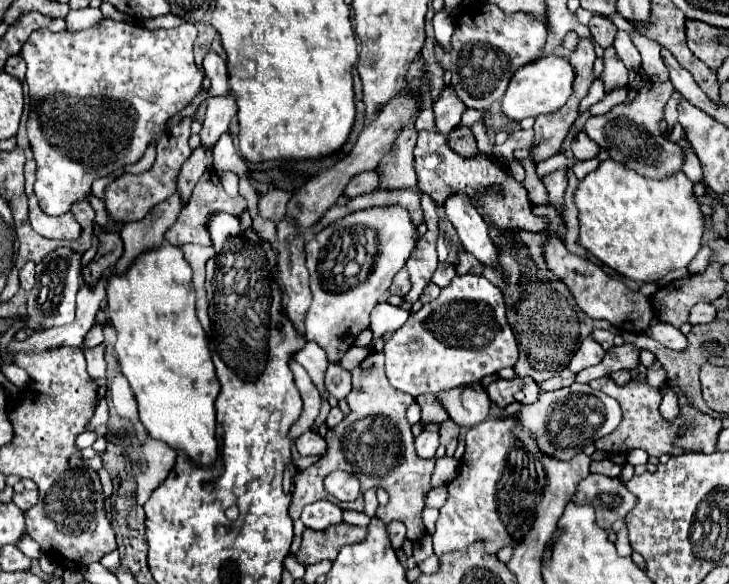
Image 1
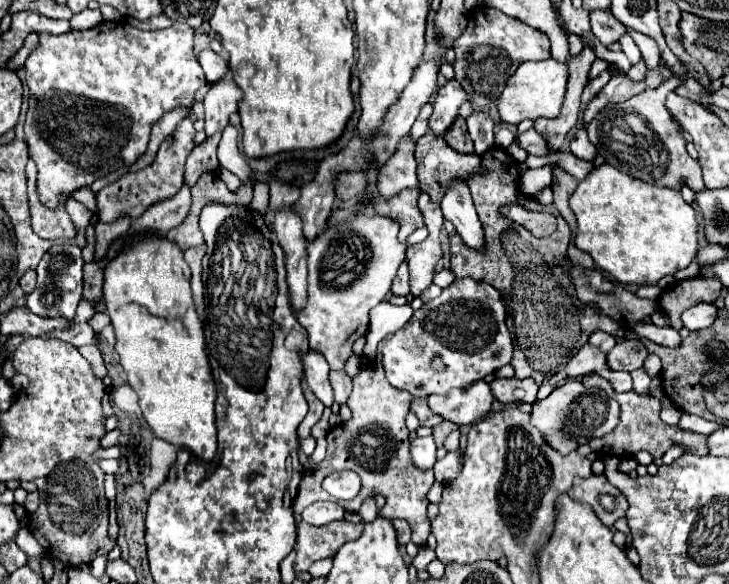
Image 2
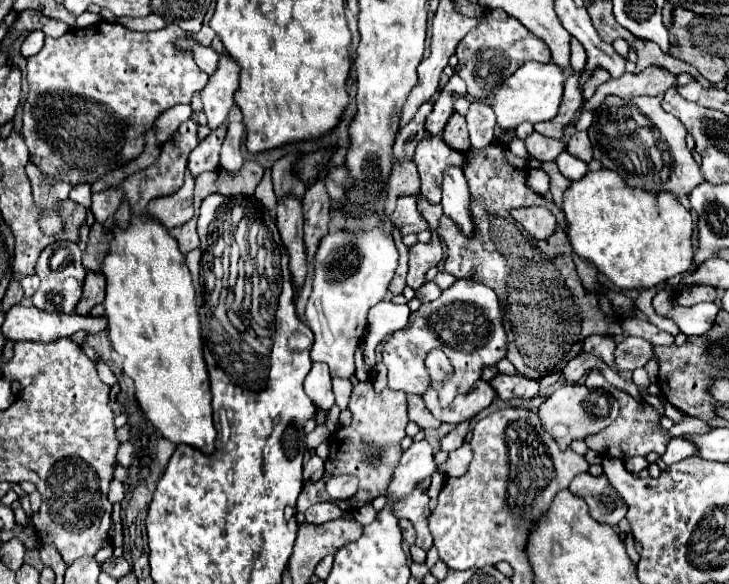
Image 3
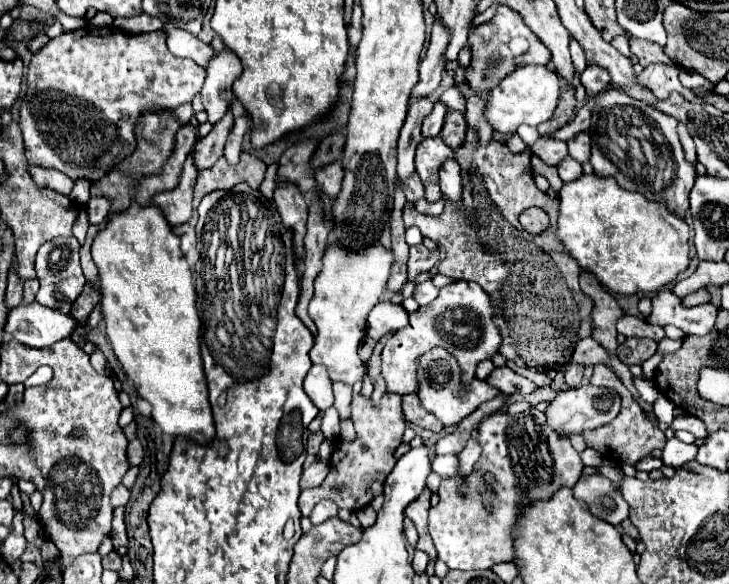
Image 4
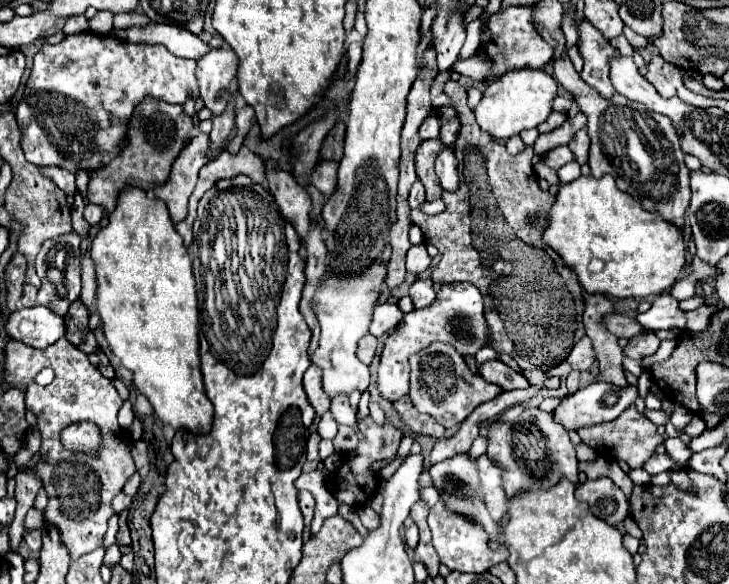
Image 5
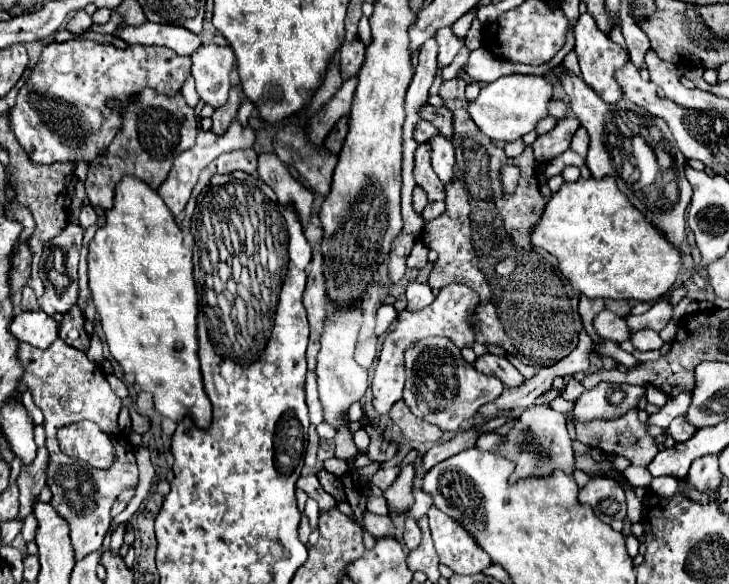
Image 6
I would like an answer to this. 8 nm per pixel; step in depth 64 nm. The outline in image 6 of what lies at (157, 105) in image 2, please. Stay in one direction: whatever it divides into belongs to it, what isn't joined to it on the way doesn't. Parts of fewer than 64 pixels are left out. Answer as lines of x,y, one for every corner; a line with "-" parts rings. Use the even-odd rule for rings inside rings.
72,38
68,42
48,44
40,56
42,64
36,64
30,80
22,86
18,94
18,102
10,108
10,128
16,134
22,148
34,162
54,164
54,162
92,162
102,150
108,148
112,138
120,128
120,116
116,110
108,108
108,100
126,100
132,94
142,92
146,86
154,88
162,94
180,92
186,76
190,74
190,58
176,56
170,48
164,46
130,46
126,50
94,44
90,40

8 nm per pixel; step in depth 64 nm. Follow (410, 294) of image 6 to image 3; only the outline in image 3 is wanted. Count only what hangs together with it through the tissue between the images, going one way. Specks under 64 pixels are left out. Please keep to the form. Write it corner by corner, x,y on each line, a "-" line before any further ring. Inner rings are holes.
426,282
420,286
420,290
416,290
416,298
424,304
424,302
432,302
440,296
440,288
434,282

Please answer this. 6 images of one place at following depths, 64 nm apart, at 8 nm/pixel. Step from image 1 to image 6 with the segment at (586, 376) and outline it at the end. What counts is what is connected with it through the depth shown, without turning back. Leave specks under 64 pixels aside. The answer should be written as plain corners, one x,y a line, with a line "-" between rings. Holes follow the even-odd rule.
640,330
640,332
636,332
636,334
630,338
630,342
632,342
638,350
642,350
642,352
646,352
646,350
658,350
658,348
662,348
662,344
664,344
664,340
660,338
660,334
654,332
654,330

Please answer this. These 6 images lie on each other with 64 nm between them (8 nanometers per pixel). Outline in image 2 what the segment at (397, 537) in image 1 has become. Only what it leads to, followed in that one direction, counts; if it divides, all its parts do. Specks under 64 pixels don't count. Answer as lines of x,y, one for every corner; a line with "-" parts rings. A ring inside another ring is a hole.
392,520
396,532
398,532
398,542
402,546
406,546
410,540
412,540
412,530
410,530
410,524
406,520

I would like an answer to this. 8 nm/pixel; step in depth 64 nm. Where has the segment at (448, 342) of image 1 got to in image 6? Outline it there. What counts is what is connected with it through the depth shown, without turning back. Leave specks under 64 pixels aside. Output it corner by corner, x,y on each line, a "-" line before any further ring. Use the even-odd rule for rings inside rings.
450,284
444,286
440,290
440,294
436,296
436,300
420,310
420,312
400,312
396,326
392,332
388,332
380,356
378,356
378,364
374,370
374,378
372,378
372,406
376,410
378,416
386,416
392,408
394,402
398,402
402,398
402,388
404,388
404,350
410,348
416,340
422,340
426,336
446,336
450,338
458,348
464,346
472,346
474,342
474,330
472,330
472,310
478,304
478,296
476,292
472,292
468,286
462,284

